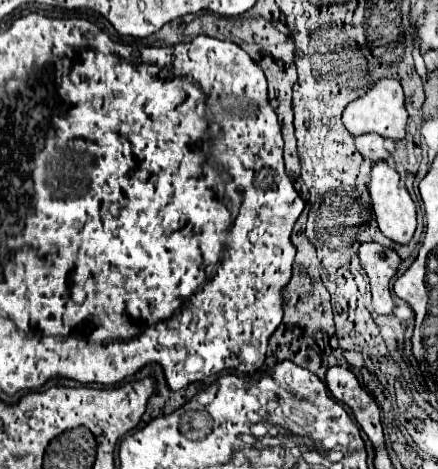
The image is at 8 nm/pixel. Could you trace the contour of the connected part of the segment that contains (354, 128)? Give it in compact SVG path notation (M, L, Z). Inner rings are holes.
M380 79L380 81L376 81L362 97L354 99L352 103L348 103L344 107L342 121L344 121L346 129L352 135L360 135L360 133L372 131L372 133L378 133L382 137L402 139L404 133L406 133L406 121L408 121L408 113L404 109L402 85L396 79Z

